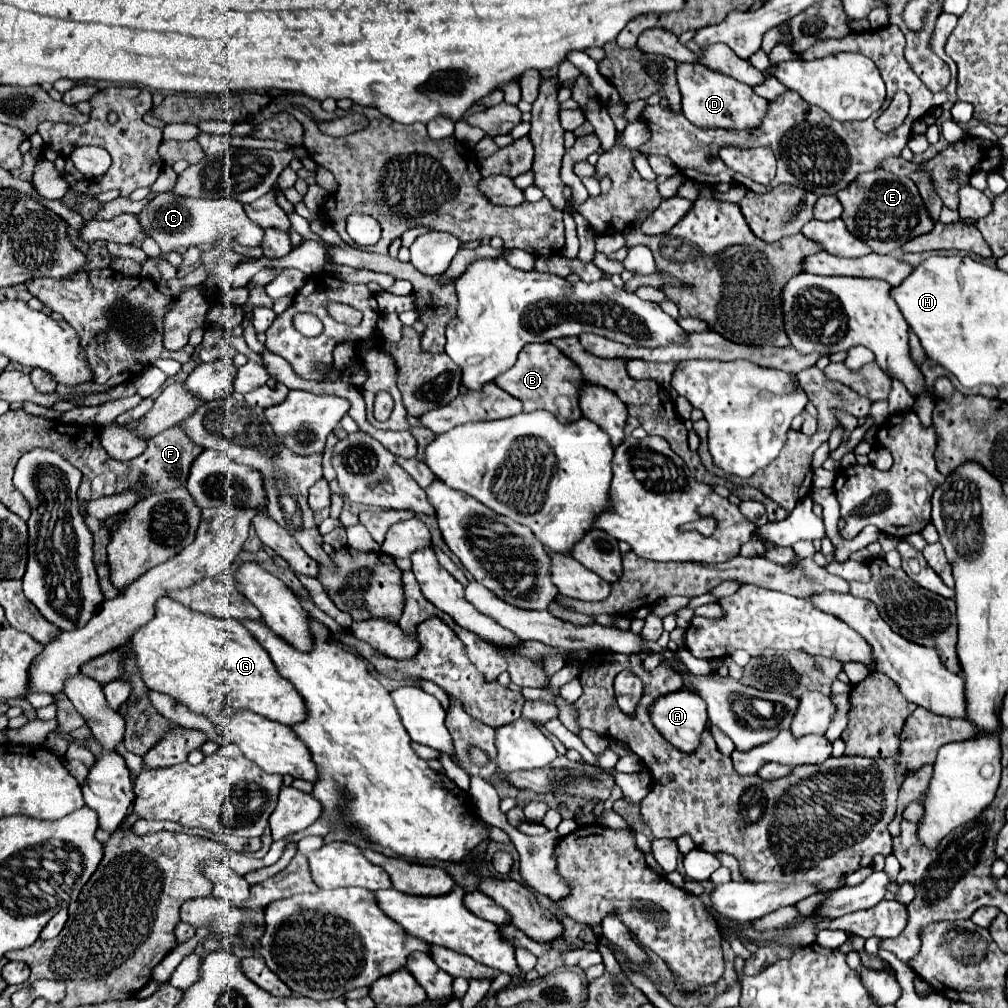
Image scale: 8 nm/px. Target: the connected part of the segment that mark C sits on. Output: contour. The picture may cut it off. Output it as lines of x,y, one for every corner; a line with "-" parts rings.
162,192
154,196
142,212
136,214
142,230
156,240
162,252
170,252
178,246
200,246
200,244
214,244
226,238
238,240
242,246
260,246
264,230
248,220
244,208
238,200
232,198
178,198
172,192

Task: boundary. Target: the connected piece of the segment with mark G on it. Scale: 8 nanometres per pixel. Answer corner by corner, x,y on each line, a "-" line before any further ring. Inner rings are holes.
160,598
154,620
132,636
132,652
150,690
176,698
196,714
232,718
236,712
250,710
288,726
308,716
304,698
278,674
268,652
240,622
212,618
172,598

